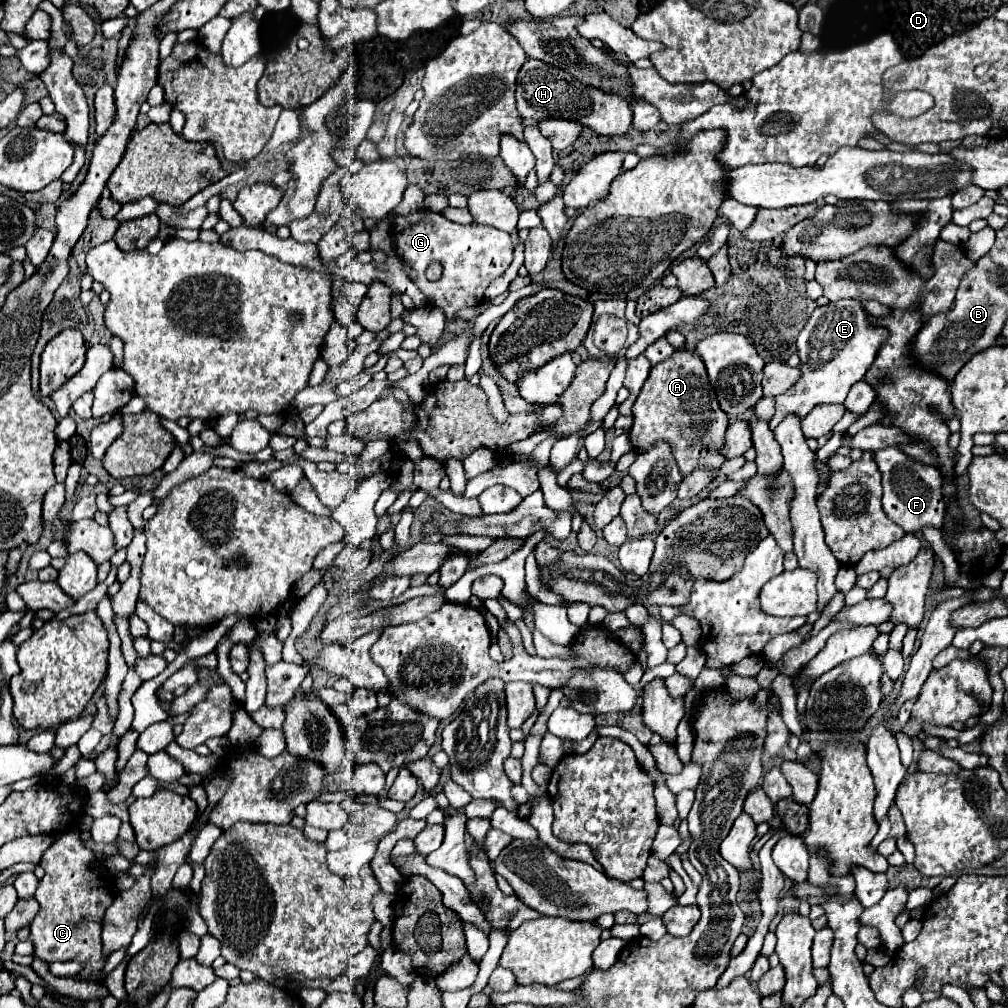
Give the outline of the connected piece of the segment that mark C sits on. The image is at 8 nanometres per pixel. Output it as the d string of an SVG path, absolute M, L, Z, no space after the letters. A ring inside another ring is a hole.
M68 832L58 838L42 856L40 866L46 870L46 876L40 880L34 898L40 904L36 918L30 924L30 938L34 942L34 956L44 962L56 960L76 960L84 966L80 972L88 976L92 972L102 970L102 918L106 908L114 900L114 888L108 880L102 880L94 870L94 854L92 850L84 848L80 842L78 832ZM88 916L88 920L84 920Z

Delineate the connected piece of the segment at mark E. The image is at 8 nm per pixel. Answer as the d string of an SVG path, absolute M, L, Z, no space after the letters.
M838 300L818 306L796 342L800 378L788 392L776 396L776 412L770 420L770 430L774 430L788 414L796 414L804 420L814 406L844 404L848 390L862 380L872 366L884 338L888 338L886 330L868 326L868 312L860 306L860 300Z

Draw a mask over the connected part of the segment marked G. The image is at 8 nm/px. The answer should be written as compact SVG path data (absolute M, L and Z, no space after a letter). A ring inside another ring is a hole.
M432 210L396 214L394 240L396 256L410 266L408 278L424 292L430 304L444 310L448 320L454 320L454 314L460 308L474 308L482 304L488 284L502 276L512 262L512 242L508 232L480 224L456 224L450 222L444 214L436 214ZM432 262L440 262L442 266L442 278L436 282L426 278L426 268Z

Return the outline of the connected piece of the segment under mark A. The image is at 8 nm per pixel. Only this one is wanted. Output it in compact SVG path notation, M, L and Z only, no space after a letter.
M686 348L676 350L672 358L666 358L664 362L652 366L650 376L646 378L632 406L632 414L634 426L630 430L630 440L634 450L648 450L654 440L672 442L682 476L688 476L700 464L718 468L726 460L718 454L718 450L724 444L728 416L718 406L702 358Z

